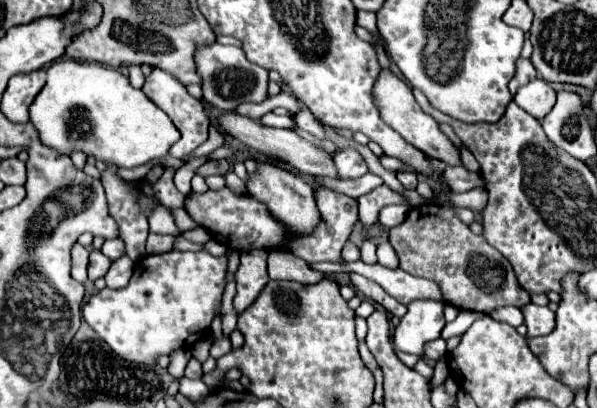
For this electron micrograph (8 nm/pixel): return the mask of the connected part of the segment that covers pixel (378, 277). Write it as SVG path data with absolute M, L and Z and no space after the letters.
M346 262L346 266L338 264L312 264L312 268L320 270L322 274L334 274L334 272L358 272L376 284L380 284L392 298L396 298L400 304L408 304L412 300L420 298L436 298L442 300L440 290L432 280L416 278L402 268L386 268L382 264L364 264L364 262Z

